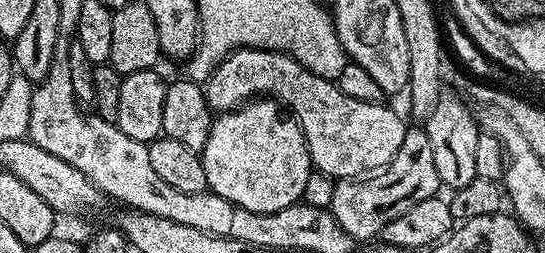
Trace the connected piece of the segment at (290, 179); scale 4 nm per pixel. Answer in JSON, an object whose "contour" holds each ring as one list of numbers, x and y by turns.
{"contour":[[258,97,234,111,221,112,210,124,210,136,200,152,204,165,206,186,215,195,240,205,240,209,252,209,252,213,276,213,299,202,304,184,312,170,308,145,302,126,279,100]]}

